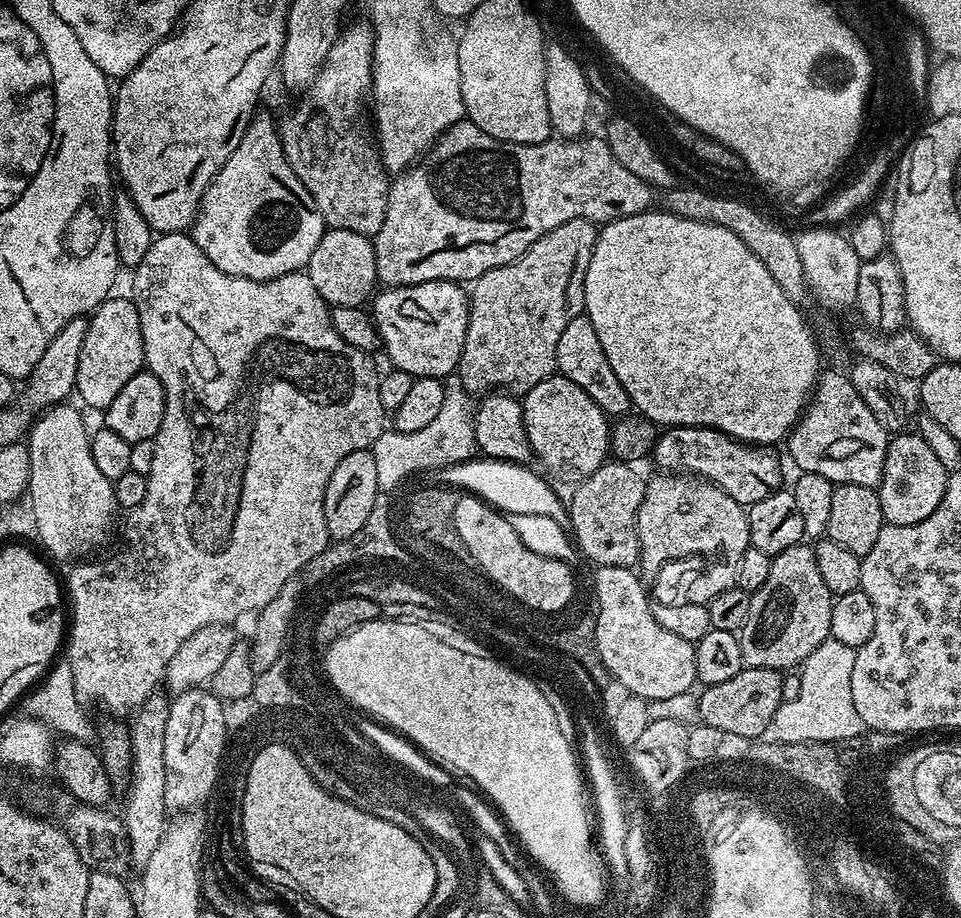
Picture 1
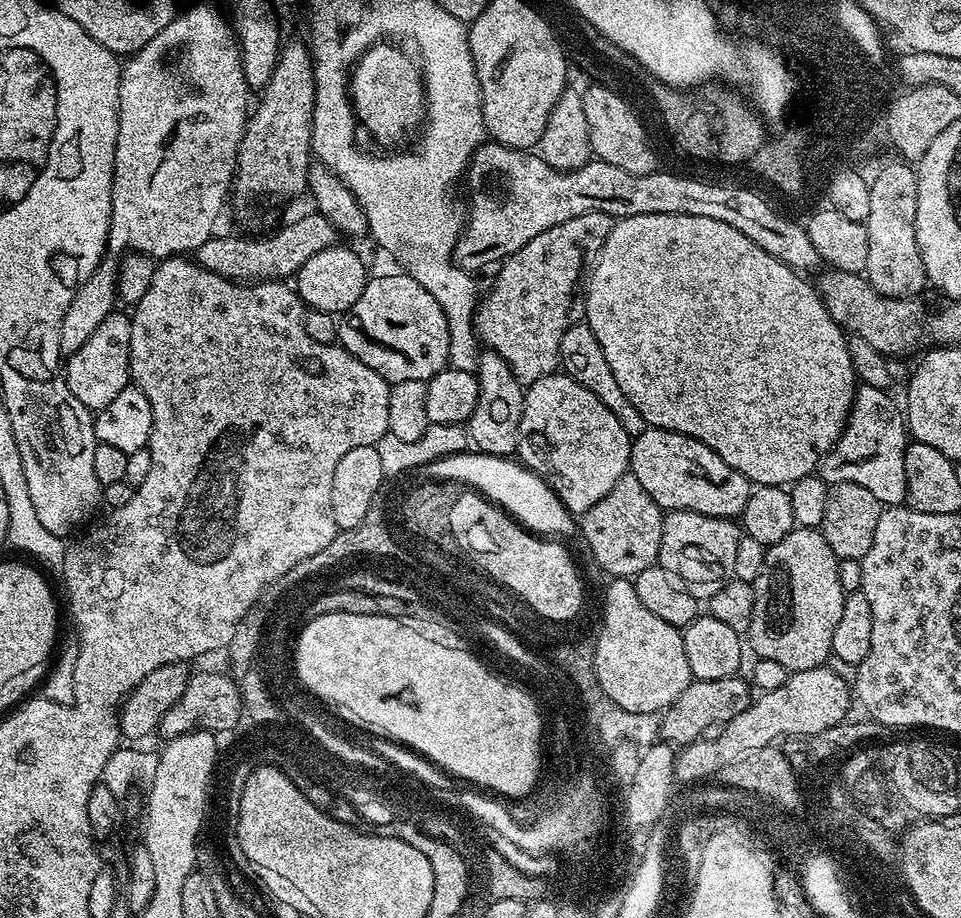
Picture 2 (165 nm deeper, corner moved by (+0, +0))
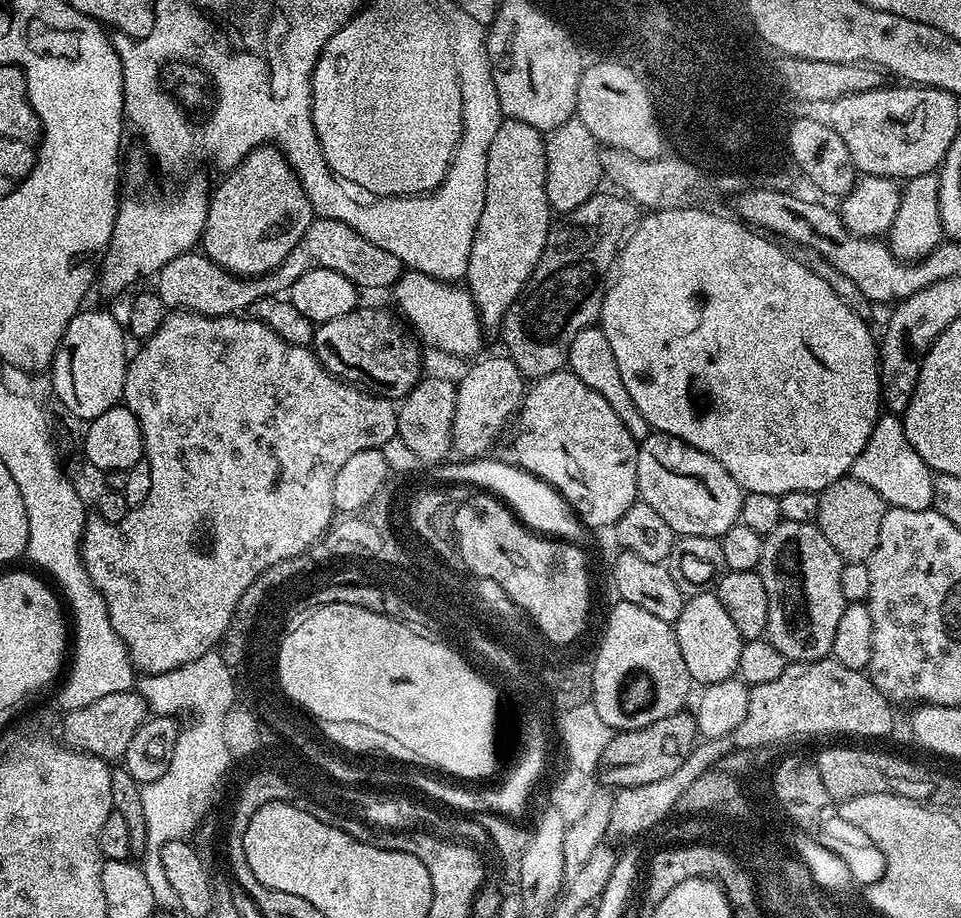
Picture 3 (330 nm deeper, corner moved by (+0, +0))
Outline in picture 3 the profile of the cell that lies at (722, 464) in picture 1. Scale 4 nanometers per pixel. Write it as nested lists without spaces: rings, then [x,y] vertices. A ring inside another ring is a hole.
[[[649,431],[648,436],[639,441],[636,449],[636,491],[643,503],[654,506],[658,515],[666,521],[677,537],[711,536],[719,538],[730,530],[740,518],[742,489],[730,478],[730,474],[710,454],[702,454],[694,446],[682,442],[678,437],[665,432]]]

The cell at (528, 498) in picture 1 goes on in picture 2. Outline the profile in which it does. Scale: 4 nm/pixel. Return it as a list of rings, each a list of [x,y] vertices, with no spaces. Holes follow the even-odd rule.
[[[459,454],[444,457],[427,468],[433,479],[455,480],[479,490],[533,533],[543,534],[548,538],[564,538],[560,536],[568,536],[577,531],[578,524],[573,513],[565,508],[564,503],[552,491],[552,485],[515,459],[483,454]]]

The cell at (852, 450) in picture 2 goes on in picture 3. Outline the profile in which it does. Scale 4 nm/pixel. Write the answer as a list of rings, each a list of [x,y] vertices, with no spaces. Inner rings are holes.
[[[881,415],[880,421],[874,426],[874,434],[870,434],[870,442],[866,442],[866,450],[858,454],[851,475],[866,482],[870,490],[878,490],[885,504],[893,508],[906,510],[932,508],[936,476],[932,469],[926,466],[926,462],[918,458],[914,446],[910,446],[910,438],[906,438],[904,421],[899,415]]]

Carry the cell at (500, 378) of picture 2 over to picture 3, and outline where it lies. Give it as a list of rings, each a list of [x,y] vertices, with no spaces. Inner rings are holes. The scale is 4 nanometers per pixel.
[[[501,119],[498,126],[498,134],[494,134],[494,142],[490,142],[490,154],[486,154],[486,202],[482,202],[482,218],[478,218],[478,230],[474,230],[474,242],[470,246],[470,258],[468,259],[468,275],[466,277],[466,289],[472,296],[477,314],[480,316],[480,325],[484,330],[490,328],[499,329],[504,322],[506,310],[514,306],[521,299],[520,291],[528,288],[528,279],[534,274],[538,262],[542,258],[542,250],[546,246],[548,230],[554,223],[554,213],[548,207],[546,198],[546,150],[544,149],[545,133],[539,132],[534,126],[526,126],[526,122]]]

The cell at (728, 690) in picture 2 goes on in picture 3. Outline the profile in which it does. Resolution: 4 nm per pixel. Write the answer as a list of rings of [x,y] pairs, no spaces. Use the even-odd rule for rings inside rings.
[[[688,710],[658,718],[658,722],[650,722],[650,726],[642,726],[633,732],[616,732],[602,752],[598,776],[605,780],[605,785],[616,790],[646,786],[646,782],[658,782],[658,778],[674,774],[674,770],[686,762],[697,736],[696,721],[693,713]]]

